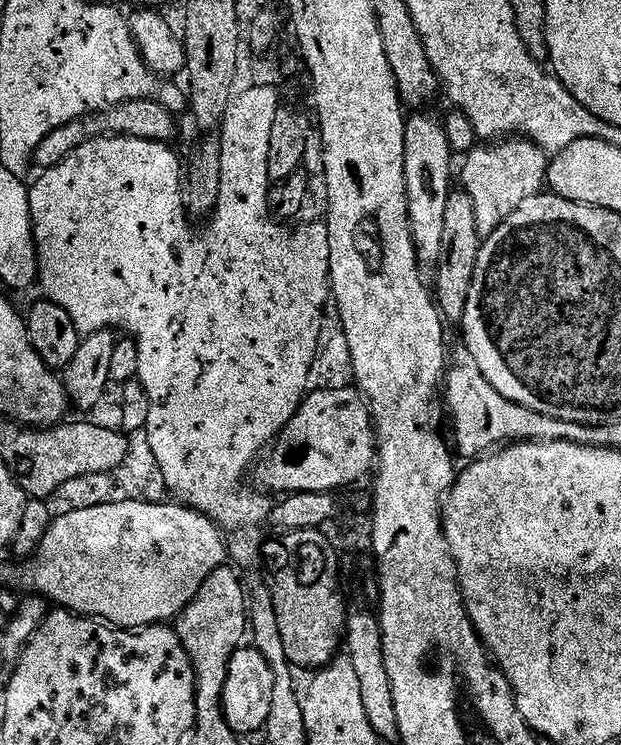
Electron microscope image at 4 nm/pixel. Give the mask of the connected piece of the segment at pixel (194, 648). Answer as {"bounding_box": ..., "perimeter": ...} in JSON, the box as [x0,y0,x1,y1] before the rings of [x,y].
{"bounding_box":[176,574,249,724],"perimeter":[[[213,574],[209,576],[204,587],[200,589],[198,595],[188,607],[180,613],[176,629],[179,634],[180,641],[186,654],[190,658],[192,668],[196,672],[196,716],[204,716],[204,724],[216,724],[216,720],[224,717],[224,687],[226,686],[226,678],[228,677],[228,666],[232,663],[237,655],[240,643],[244,640],[244,634],[249,631],[249,605],[240,597],[240,588],[236,584],[231,584],[224,577],[224,574]]]}

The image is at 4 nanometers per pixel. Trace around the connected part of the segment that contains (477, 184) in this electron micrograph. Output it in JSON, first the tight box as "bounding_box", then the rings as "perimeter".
{"bounding_box":[460,138,549,240],"perimeter":[[[510,138],[480,147],[484,148],[467,158],[460,184],[473,200],[477,233],[485,240],[514,210],[541,193],[549,161],[543,149],[524,138]]]}

